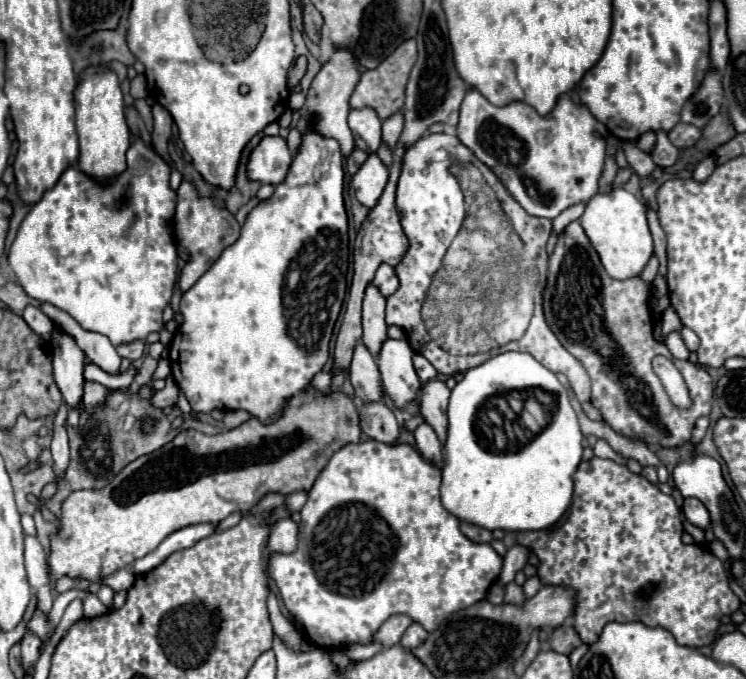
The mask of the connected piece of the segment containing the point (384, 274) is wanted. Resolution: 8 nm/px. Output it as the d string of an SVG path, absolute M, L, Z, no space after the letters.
M382 264L382 266L378 268L378 272L376 272L376 276L374 276L372 284L380 290L380 294L382 294L384 298L388 298L388 296L392 296L392 294L398 290L400 280L398 280L396 270L394 270L392 266Z

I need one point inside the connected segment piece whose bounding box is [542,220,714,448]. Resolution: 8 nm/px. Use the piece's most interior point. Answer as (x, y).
(606, 323)

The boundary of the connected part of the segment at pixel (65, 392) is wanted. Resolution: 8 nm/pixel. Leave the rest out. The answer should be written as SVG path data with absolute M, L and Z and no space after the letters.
M56 330L52 334L54 350L54 382L62 392L62 400L70 410L78 408L84 394L84 352L76 346L74 338Z

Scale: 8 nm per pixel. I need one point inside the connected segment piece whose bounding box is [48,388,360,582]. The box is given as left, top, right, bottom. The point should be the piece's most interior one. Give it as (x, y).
(196, 479)

